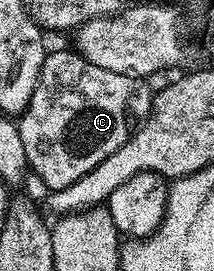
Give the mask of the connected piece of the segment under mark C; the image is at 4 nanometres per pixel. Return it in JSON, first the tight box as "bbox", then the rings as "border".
{"bbox":[18,51,153,190],"border":[[[78,51],[55,52],[44,55],[41,74],[29,104],[18,117],[21,142],[25,145],[25,154],[30,171],[43,179],[47,190],[64,188],[77,178],[89,174],[109,154],[113,154],[121,145],[131,139],[133,133],[151,114],[153,88],[146,79],[137,76],[117,74],[80,56]]]}

